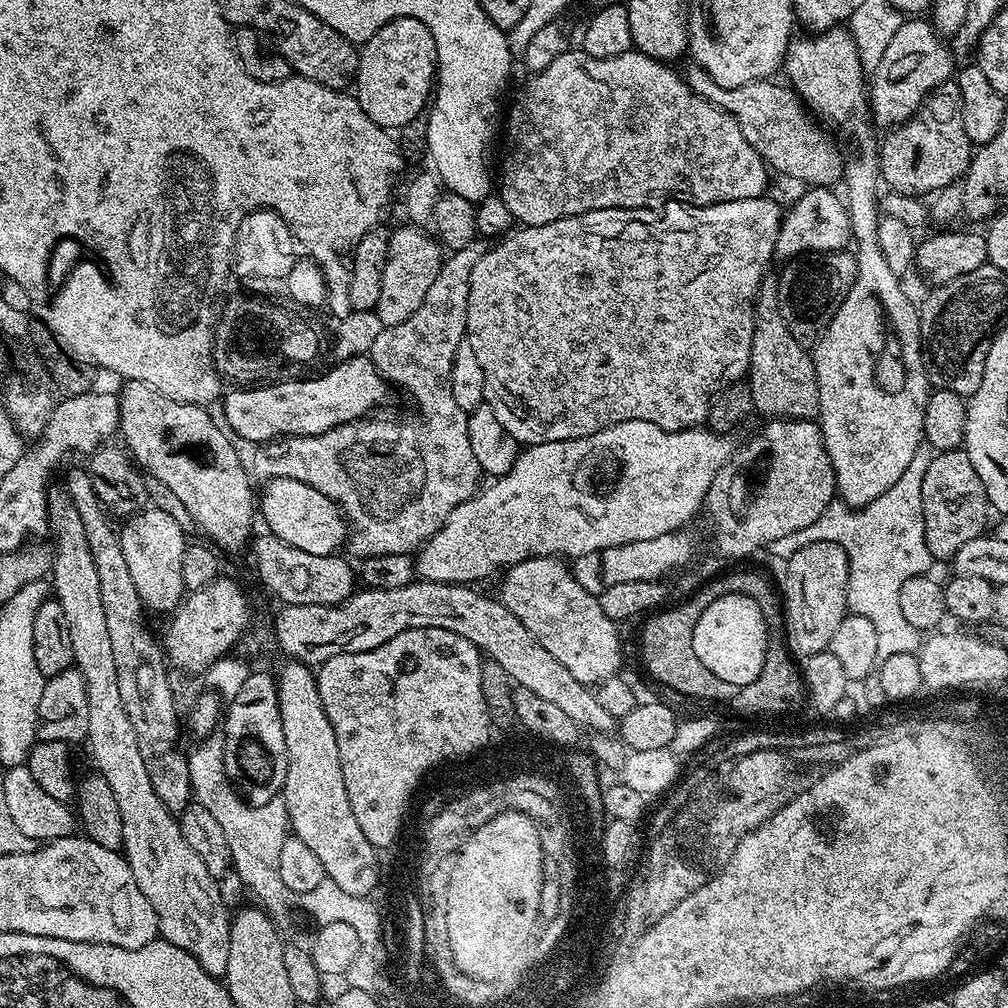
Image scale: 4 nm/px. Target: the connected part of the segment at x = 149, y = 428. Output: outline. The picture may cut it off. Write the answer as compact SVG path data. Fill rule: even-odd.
M129 380L123 386L125 388L118 392L118 432L121 437L124 435L123 443L133 461L179 497L190 510L197 529L204 531L221 553L243 553L254 535L254 492L252 496L249 469L246 464L244 469L235 446L228 441L229 433L212 421L207 407L174 402L137 380Z

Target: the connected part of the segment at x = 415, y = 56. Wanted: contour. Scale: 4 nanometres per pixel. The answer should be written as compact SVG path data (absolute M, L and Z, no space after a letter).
M399 16L386 22L386 26L382 26L382 30L378 30L378 34L374 34L362 45L358 55L360 61L354 77L354 95L362 106L366 118L370 118L370 122L374 122L380 128L399 130L418 113L425 111L434 92L436 47L434 46L434 34L430 34L428 27L422 22L418 22L418 18Z

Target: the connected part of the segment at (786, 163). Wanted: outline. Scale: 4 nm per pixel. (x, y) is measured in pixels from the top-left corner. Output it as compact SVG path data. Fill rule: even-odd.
M692 66L686 73L686 81L703 100L709 100L711 104L731 114L734 122L738 122L738 130L742 130L742 138L746 138L746 142L758 150L773 173L781 172L792 180L801 180L804 186L836 186L841 183L846 156L815 124L817 121L791 87L783 83L776 84L777 81L771 79L746 82L746 86L723 88L715 84L706 70L699 66Z

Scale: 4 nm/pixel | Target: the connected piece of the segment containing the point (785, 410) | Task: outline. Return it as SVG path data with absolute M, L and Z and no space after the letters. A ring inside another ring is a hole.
M765 275L756 295L754 338L750 346L750 362L746 383L753 395L753 406L764 418L778 420L816 420L820 410L818 378L809 349L790 334L790 326L782 322L778 310L777 277Z

